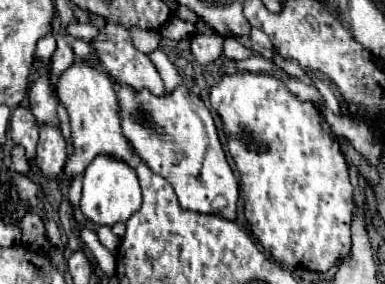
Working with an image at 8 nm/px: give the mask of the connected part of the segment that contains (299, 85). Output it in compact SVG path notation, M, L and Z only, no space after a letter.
M288 79L288 91L290 91L296 99L300 99L300 101L312 101L312 103L322 101L318 89L302 83L300 79Z

